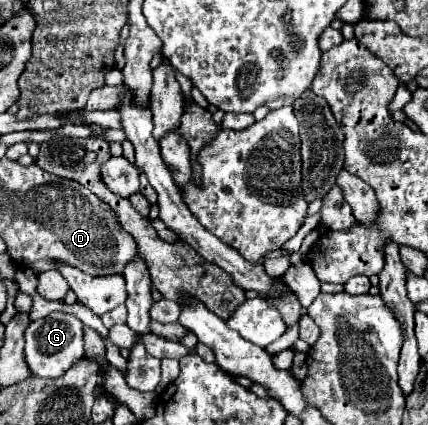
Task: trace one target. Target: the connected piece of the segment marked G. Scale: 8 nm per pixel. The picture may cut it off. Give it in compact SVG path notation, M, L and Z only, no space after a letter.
M51 312L49 316L35 320L25 330L25 362L31 372L41 378L59 378L71 364L85 358L83 348L83 322L67 312Z

